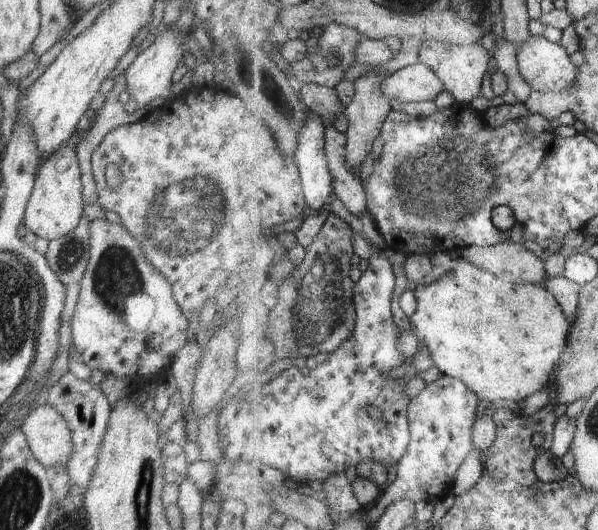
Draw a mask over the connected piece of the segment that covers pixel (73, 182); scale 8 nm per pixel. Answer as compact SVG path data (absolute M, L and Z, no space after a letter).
M61 145L55 152L42 159L33 190L27 201L23 215L23 224L31 230L33 234L47 240L61 238L73 232L83 216L83 202L81 193L81 172L77 161L75 148Z

